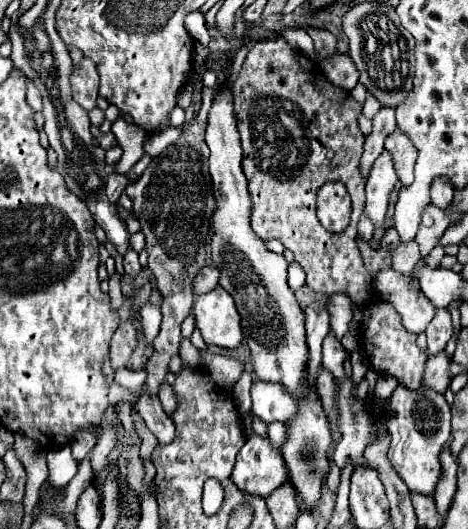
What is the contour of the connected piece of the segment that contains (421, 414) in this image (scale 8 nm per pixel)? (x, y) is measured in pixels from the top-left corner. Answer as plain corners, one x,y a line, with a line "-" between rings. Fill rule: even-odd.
398,385
394,395
390,397
390,415
386,419
386,431
392,439
388,447
388,459
406,483
406,487
412,493
432,495
440,477
438,453
450,439
450,407
446,399
426,387
410,391

